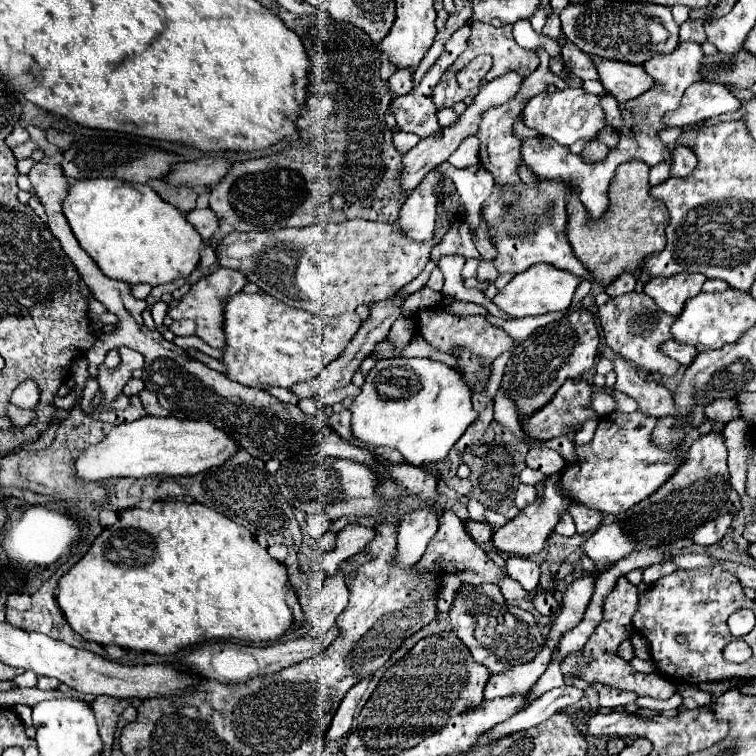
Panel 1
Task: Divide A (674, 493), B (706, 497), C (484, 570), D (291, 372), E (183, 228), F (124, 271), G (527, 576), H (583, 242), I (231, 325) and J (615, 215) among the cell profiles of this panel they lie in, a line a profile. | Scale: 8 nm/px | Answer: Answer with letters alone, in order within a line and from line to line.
A B
C
D I
E F
G
H J

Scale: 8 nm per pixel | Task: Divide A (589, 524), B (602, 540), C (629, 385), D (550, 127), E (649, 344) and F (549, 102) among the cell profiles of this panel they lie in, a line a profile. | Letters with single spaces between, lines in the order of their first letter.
A
B
C
D F
E

